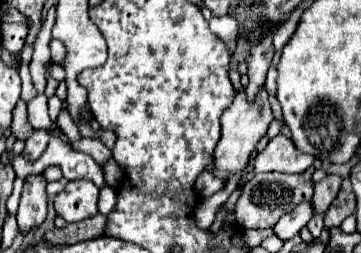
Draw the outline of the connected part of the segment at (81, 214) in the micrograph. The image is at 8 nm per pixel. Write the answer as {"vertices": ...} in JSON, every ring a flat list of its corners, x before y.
{"vertices":[[71,180,55,198,55,210,65,222,79,222,97,214,97,186,91,180]]}

